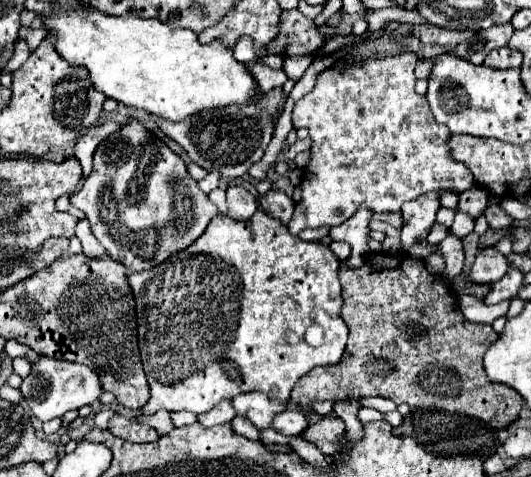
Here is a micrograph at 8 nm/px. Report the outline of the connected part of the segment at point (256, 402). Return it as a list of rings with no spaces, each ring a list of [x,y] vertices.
[[[263,392],[239,394],[233,398],[233,406],[239,416],[247,416],[257,428],[271,428],[271,422],[281,410],[287,410],[287,402],[271,400]]]

